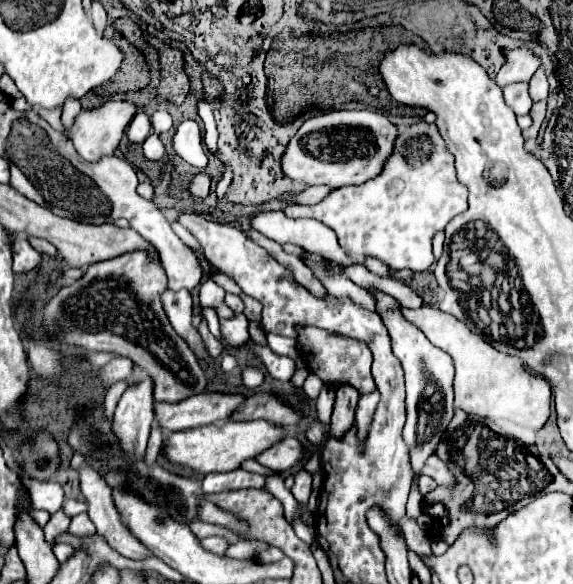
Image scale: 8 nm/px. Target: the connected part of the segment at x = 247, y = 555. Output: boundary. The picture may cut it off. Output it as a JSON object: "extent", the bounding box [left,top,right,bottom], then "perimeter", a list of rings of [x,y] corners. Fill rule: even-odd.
{"extent":[225,541,270,559],"perimeter":[[[240,541],[236,544],[229,545],[225,552],[226,556],[237,559],[250,559],[263,550],[270,548],[265,542],[261,541]]]}

